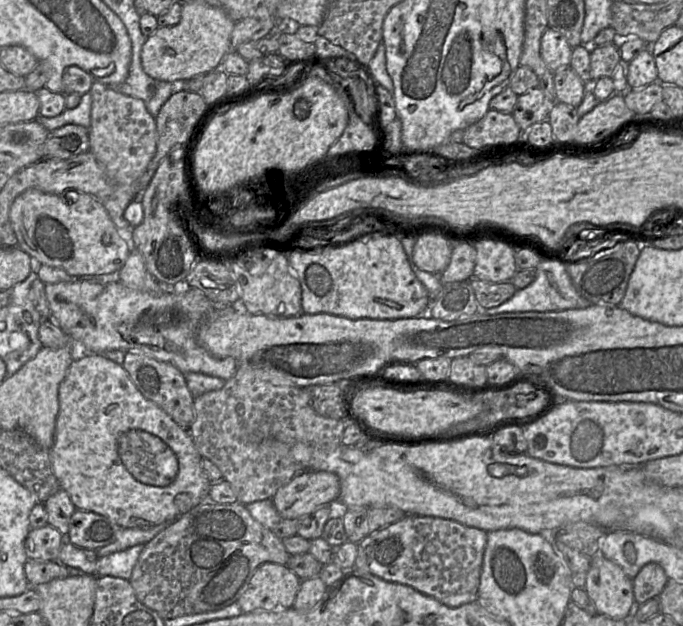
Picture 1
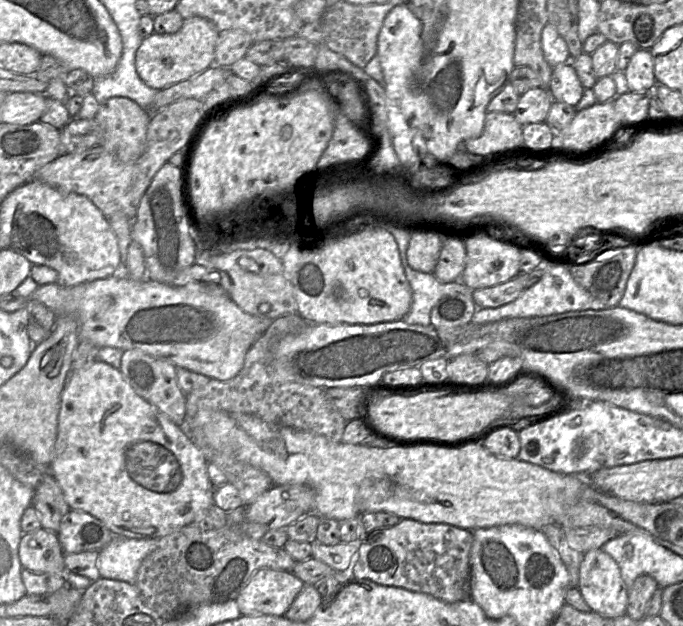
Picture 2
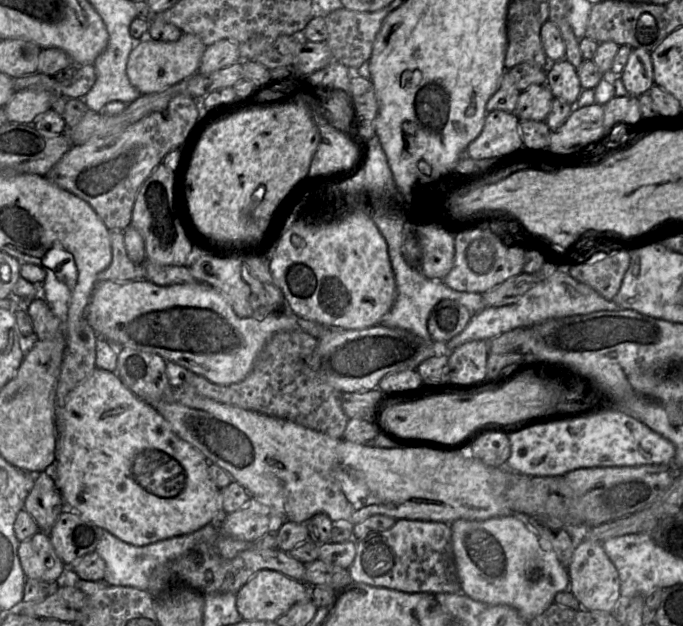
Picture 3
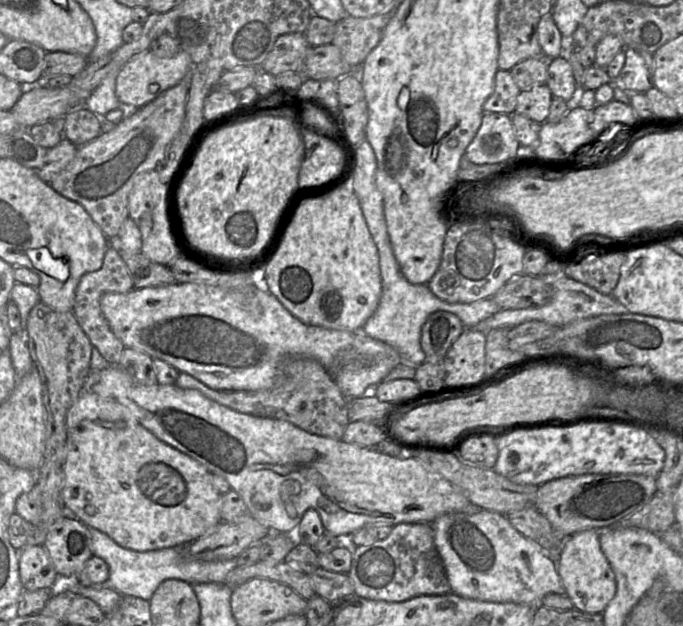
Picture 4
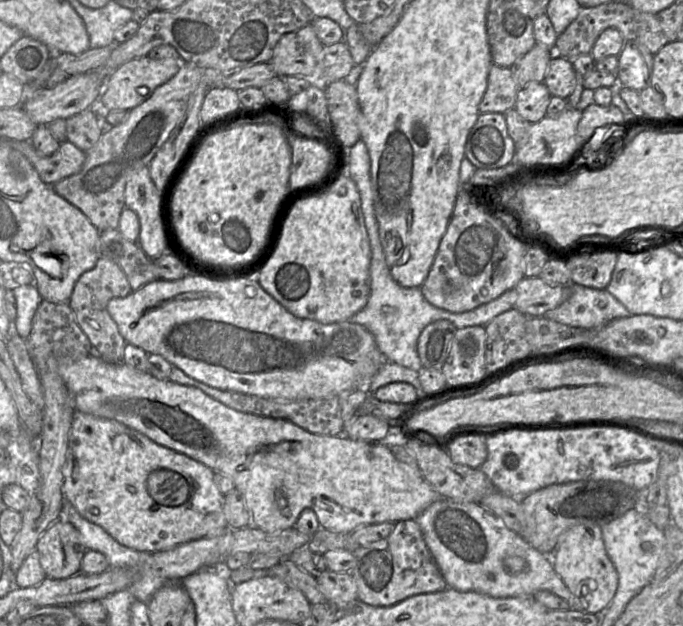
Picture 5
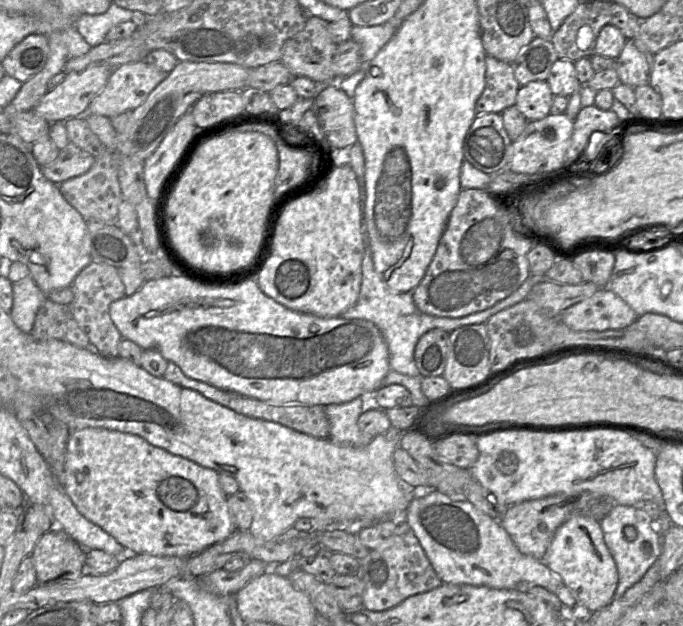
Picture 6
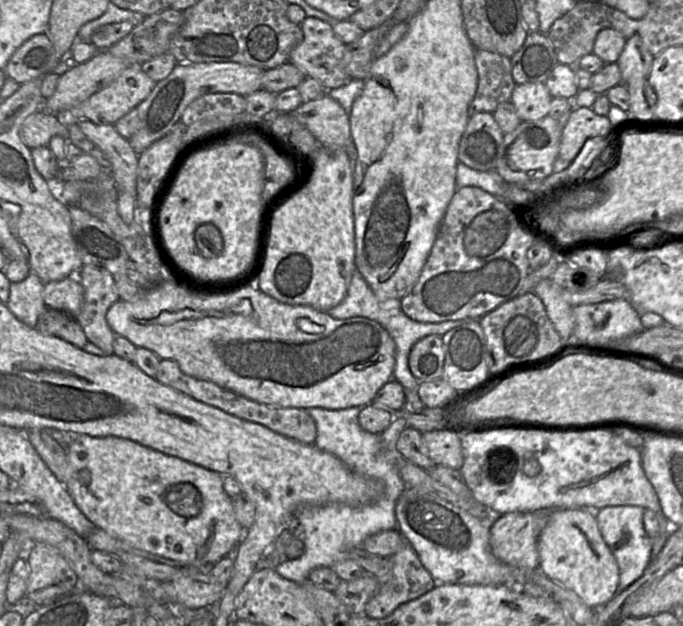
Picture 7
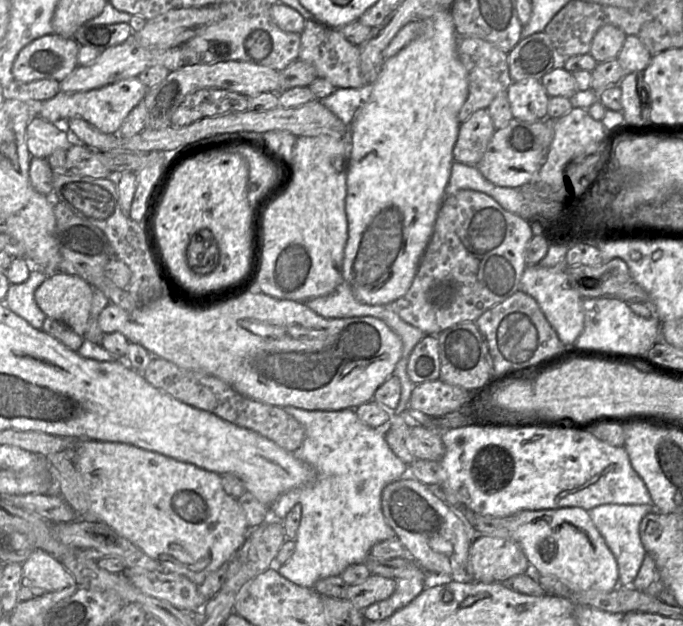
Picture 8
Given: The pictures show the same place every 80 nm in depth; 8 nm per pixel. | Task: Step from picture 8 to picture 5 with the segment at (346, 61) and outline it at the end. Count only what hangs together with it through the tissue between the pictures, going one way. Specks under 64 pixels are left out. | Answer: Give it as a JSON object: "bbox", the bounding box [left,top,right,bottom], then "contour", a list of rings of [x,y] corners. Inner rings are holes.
{"bbox":[270,23,323,76],"contour":[[[311,23],[281,36],[270,60],[277,76],[311,76],[322,59],[323,43]]]}

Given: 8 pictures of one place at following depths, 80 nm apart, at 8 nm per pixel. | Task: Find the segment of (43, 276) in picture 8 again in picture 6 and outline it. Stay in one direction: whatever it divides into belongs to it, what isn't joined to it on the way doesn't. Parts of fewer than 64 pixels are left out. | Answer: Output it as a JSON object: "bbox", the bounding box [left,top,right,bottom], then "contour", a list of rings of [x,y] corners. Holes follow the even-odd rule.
{"bbox":[10,276,47,334],"contour":[[[30,276],[13,283],[12,293],[10,316],[22,332],[30,334],[36,314],[47,296]]]}

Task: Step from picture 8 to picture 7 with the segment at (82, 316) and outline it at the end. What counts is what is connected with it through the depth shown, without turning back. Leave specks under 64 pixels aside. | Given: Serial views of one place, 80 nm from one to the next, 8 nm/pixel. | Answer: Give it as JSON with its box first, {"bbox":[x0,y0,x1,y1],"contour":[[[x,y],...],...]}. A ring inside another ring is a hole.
{"bbox":[43,276,84,318],"contour":[[[76,276],[44,284],[43,300],[47,308],[66,312],[76,318],[84,299],[84,288]]]}

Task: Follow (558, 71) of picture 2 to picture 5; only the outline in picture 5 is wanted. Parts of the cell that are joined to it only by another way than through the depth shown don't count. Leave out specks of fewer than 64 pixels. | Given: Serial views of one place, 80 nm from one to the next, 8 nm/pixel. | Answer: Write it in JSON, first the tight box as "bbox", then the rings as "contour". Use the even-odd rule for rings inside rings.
{"bbox":[543,57,576,99],"contour":[[[562,57],[551,58],[543,82],[551,96],[567,99],[576,85],[576,71],[572,62]]]}

